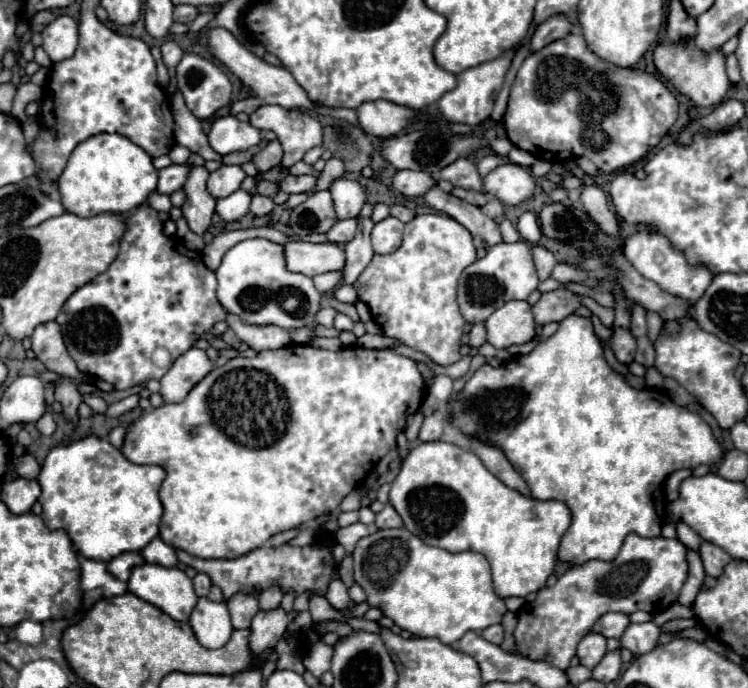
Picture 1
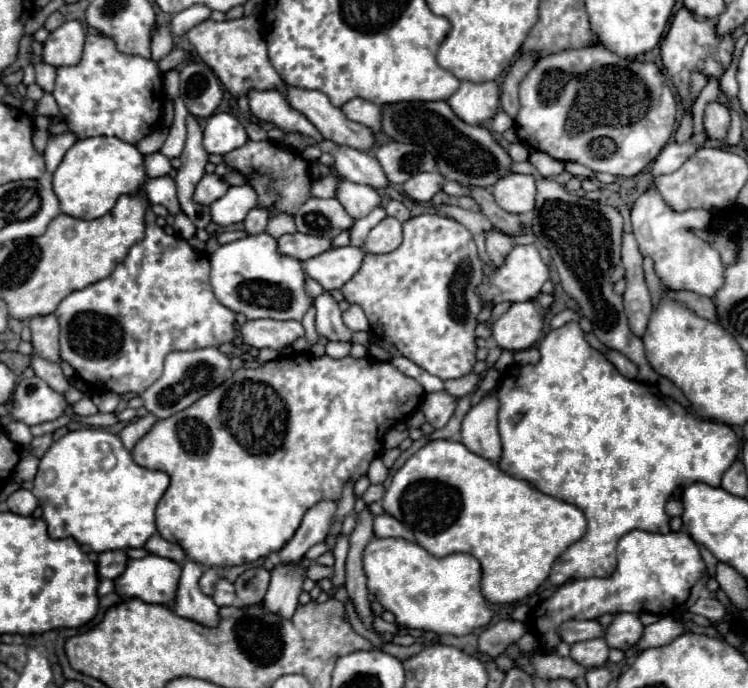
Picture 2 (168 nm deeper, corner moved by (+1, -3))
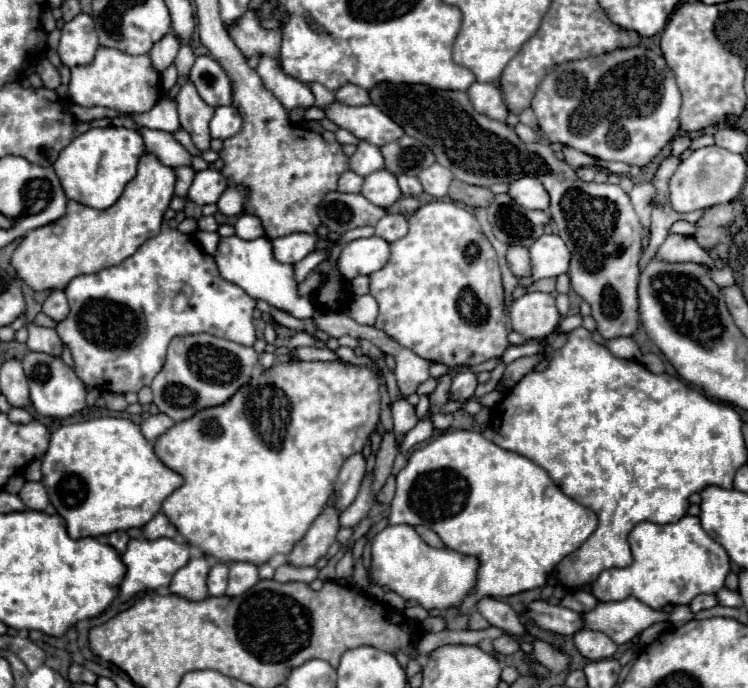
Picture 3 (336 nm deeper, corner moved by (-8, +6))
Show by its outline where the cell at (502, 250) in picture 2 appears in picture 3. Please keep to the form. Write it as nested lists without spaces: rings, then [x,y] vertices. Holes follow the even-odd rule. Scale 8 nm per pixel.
[[[510,245],[510,247],[508,247],[508,253],[506,253],[506,261],[508,261],[508,265],[510,265],[510,271],[512,271],[516,277],[526,277],[526,275],[530,275],[530,255],[528,255],[528,249],[526,249],[526,247]]]

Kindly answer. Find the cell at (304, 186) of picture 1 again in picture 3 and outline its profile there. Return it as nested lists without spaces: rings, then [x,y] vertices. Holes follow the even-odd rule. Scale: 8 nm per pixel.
[[[344,171],[344,175],[340,175],[338,179],[338,189],[344,193],[358,193],[362,187],[362,177],[356,175],[354,171]]]

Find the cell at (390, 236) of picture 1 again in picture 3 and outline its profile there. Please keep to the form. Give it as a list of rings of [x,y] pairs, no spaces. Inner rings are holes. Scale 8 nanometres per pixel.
[[[386,213],[380,223],[376,223],[376,235],[392,243],[402,239],[408,233],[408,219],[402,213]]]

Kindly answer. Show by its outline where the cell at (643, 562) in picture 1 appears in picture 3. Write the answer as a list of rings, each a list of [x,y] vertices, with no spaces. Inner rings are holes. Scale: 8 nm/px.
[[[684,515],[678,523],[670,525],[658,525],[648,521],[638,523],[630,531],[628,543],[634,557],[632,565],[624,569],[606,569],[590,585],[592,595],[600,603],[636,597],[656,611],[660,611],[664,605],[688,605],[700,593],[716,593],[718,589],[722,589],[724,579],[730,571],[730,559],[724,547],[716,543],[702,529],[700,519],[692,515]]]

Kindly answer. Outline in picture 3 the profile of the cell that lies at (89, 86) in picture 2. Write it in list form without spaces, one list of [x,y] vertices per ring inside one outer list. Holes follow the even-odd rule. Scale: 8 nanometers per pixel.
[[[98,47],[96,59],[84,67],[72,67],[70,101],[80,107],[108,107],[124,115],[146,113],[162,97],[160,73],[152,67],[148,55],[124,55],[112,47]]]

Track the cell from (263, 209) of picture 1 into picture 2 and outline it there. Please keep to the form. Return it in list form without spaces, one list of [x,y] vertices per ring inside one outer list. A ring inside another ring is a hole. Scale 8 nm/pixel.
[[[253,208],[253,210],[245,216],[245,220],[243,220],[243,230],[245,230],[249,236],[255,236],[255,234],[265,232],[267,222],[269,222],[267,210],[263,210],[263,208]]]

